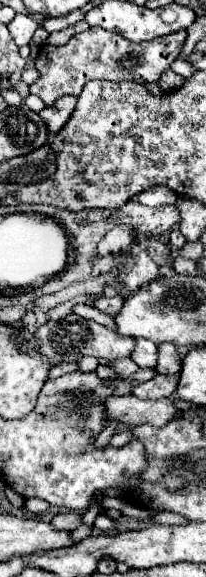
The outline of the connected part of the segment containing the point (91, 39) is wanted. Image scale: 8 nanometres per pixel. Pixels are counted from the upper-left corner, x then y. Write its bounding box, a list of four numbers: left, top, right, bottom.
[30,27,186,105]

